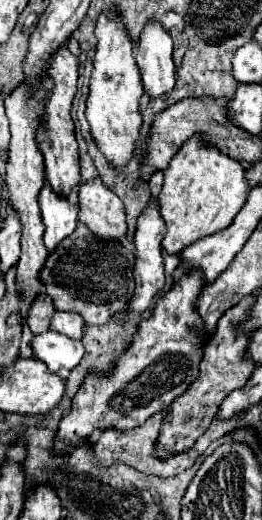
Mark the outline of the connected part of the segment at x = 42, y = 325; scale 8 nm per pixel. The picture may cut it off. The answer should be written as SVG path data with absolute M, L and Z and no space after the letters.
M40 290L38 296L34 298L34 302L30 304L28 314L26 314L26 324L32 330L32 334L46 332L50 328L50 312L54 312L54 306L52 306L50 296L42 298L42 294L44 292Z

